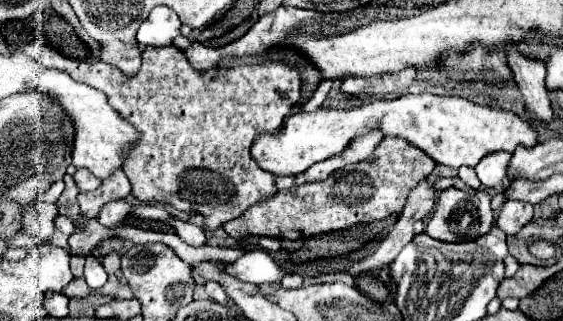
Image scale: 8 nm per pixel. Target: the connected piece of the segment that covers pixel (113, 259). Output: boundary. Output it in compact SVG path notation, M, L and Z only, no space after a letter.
M114 251L114 253L106 255L106 257L104 257L104 261L102 261L102 265L104 265L104 269L106 269L106 273L108 273L108 275L114 275L114 273L116 273L116 269L120 267L120 255L118 255L118 251Z

